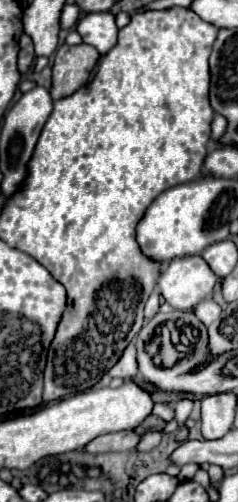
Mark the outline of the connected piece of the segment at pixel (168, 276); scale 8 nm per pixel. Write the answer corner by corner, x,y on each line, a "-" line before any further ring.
182,256
170,260
158,280
158,288
170,306
186,310
210,296
216,282
218,276
212,274
202,256

